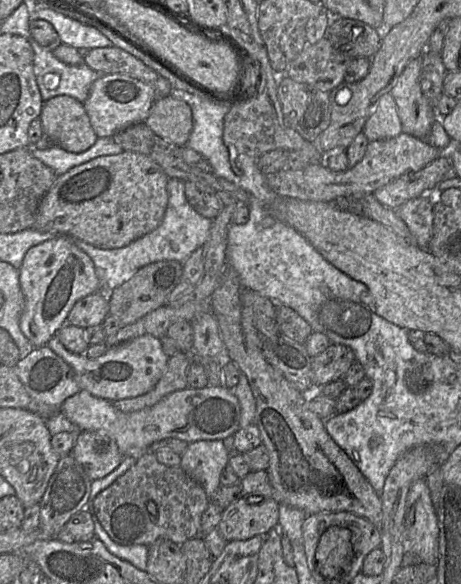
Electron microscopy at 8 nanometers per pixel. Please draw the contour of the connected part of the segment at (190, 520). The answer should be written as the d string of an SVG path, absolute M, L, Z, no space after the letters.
M145 452L136 463L94 500L98 520L109 537L120 545L150 546L159 539L182 545L201 535L201 518L210 498L204 488L180 466L161 464L155 453Z

